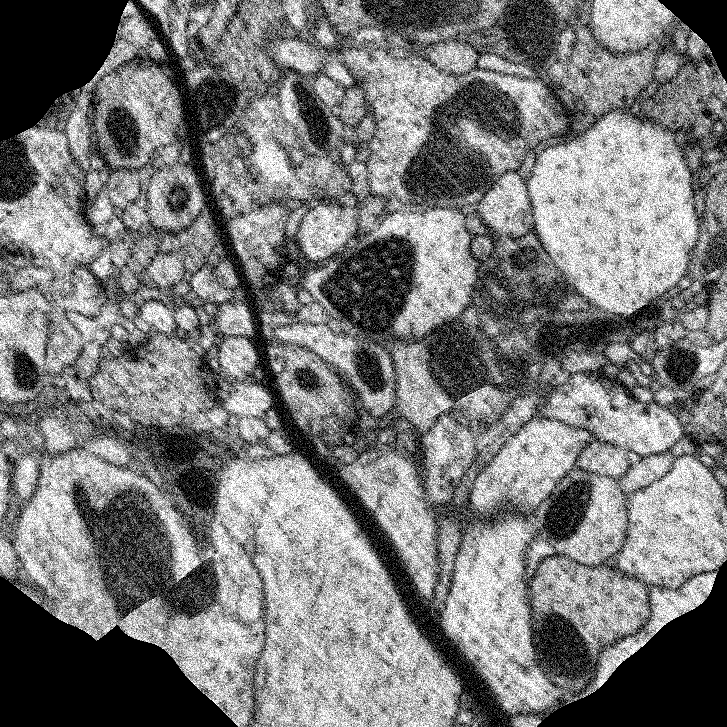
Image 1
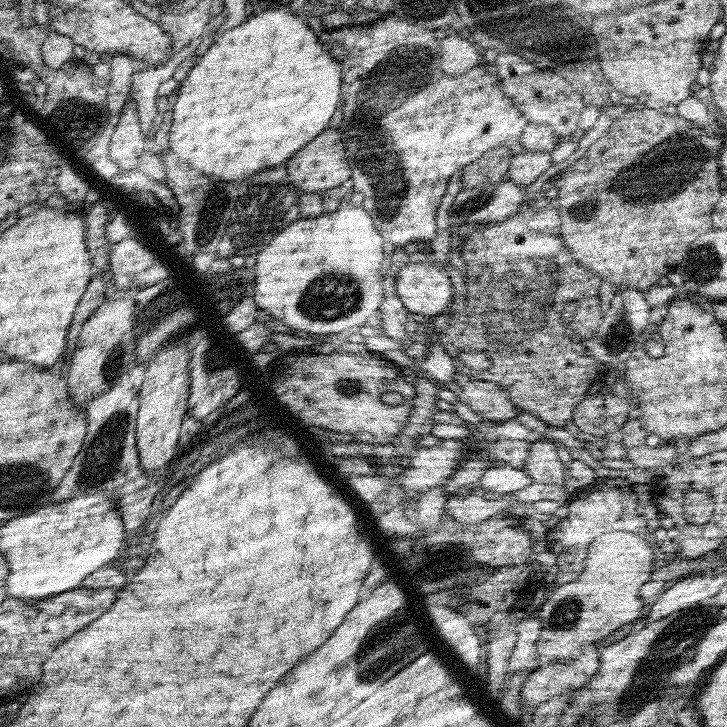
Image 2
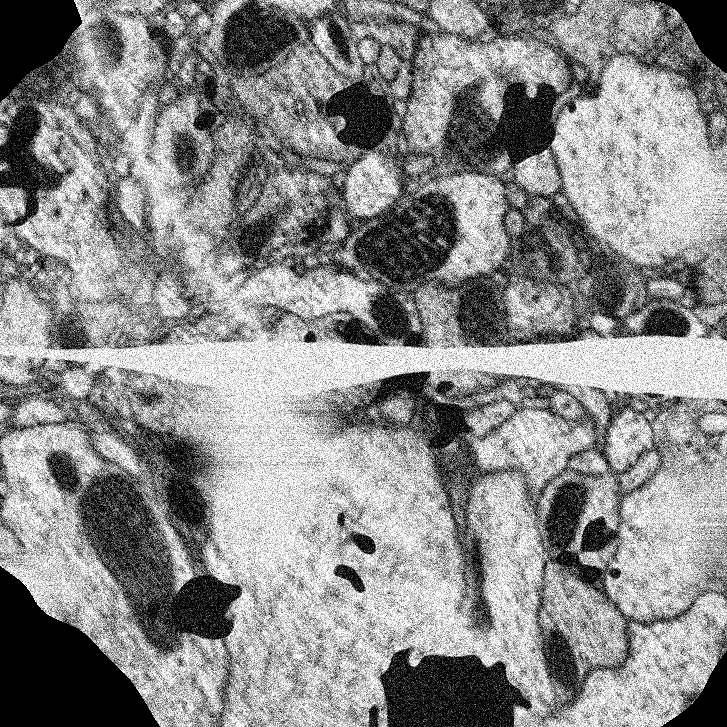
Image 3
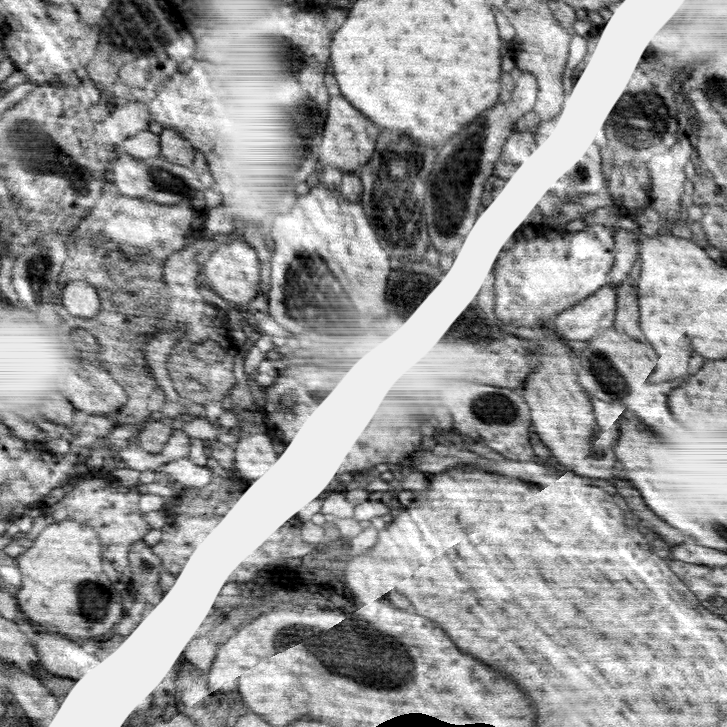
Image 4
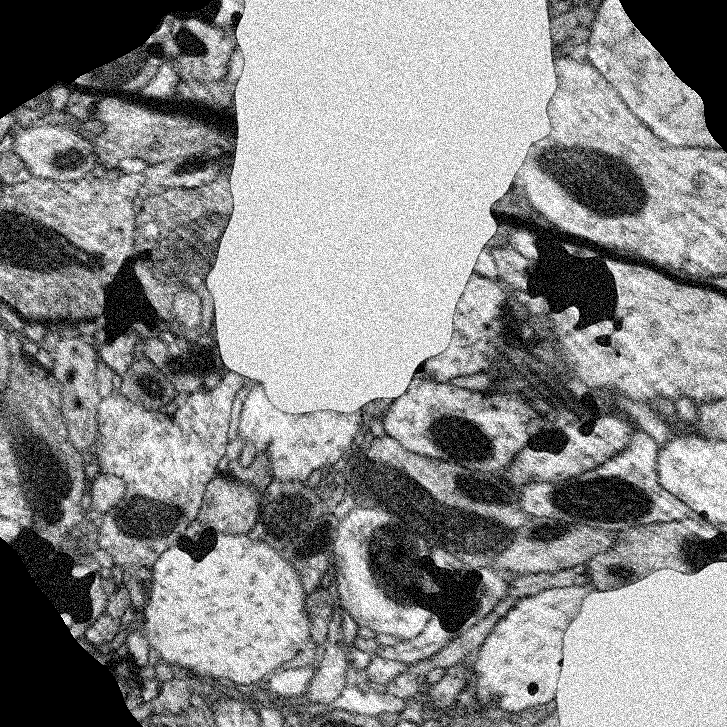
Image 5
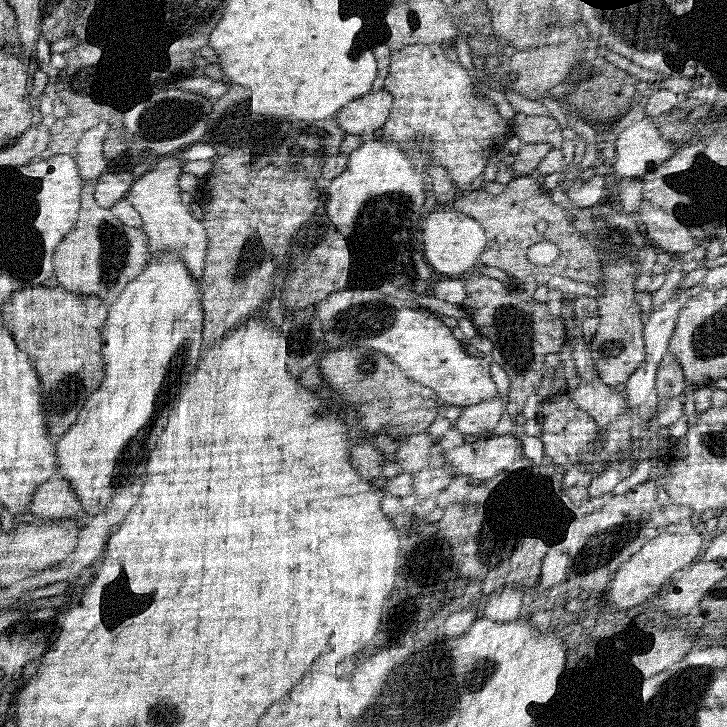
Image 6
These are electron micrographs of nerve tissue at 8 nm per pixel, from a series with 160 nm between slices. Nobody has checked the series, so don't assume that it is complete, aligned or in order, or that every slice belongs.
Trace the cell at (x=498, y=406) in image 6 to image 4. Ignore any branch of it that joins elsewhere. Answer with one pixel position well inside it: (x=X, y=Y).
(x=256, y=461)

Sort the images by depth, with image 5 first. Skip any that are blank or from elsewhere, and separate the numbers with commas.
5, 2, 4, 1, 3, 6

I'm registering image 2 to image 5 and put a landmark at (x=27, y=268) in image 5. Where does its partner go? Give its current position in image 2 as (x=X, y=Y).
(x=642, y=159)

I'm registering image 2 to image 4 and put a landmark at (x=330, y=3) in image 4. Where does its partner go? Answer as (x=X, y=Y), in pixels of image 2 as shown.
(x=349, y=23)

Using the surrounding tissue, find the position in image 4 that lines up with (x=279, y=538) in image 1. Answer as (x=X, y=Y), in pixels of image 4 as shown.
(x=422, y=586)

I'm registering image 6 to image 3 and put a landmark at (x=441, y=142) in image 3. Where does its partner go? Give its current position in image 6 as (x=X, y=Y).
(x=433, y=175)

